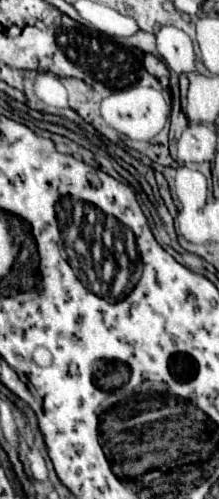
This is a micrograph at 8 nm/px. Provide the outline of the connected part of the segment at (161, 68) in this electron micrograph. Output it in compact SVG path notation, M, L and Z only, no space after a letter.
M147 54L145 56L145 68L147 68L147 72L149 74L153 74L155 78L169 78L169 70L167 70L167 66L159 60L159 58L155 58L153 54Z

